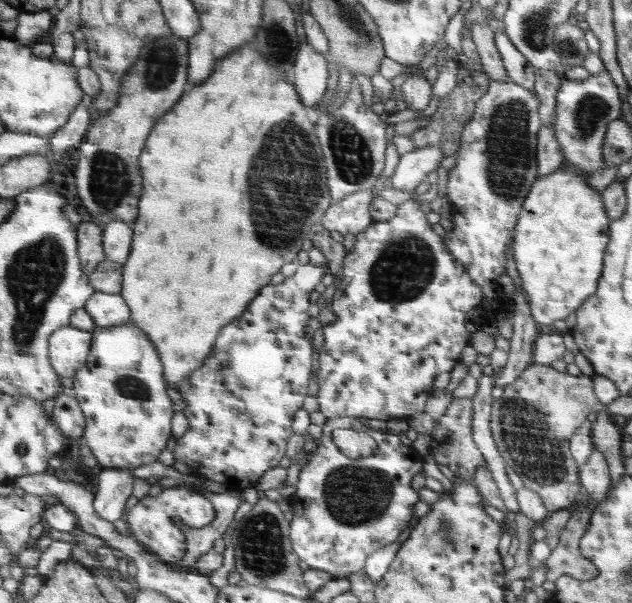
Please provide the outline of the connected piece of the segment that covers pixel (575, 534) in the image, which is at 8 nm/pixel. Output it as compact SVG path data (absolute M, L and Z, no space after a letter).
M583 507L579 512L574 512L569 519L568 525L565 526L564 533L561 534L561 541L557 543L557 546L551 551L548 558L543 561L544 565L548 567L546 574L546 581L556 581L563 575L571 575L575 580L589 580L596 578L599 571L597 567L580 552L580 541L584 537L586 530L589 529L590 522L592 521L592 515L594 507Z

